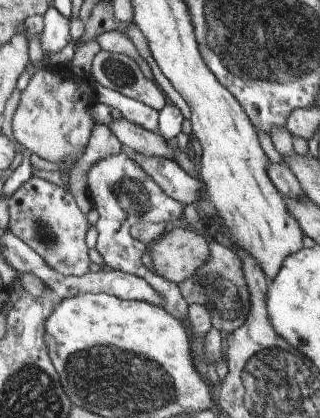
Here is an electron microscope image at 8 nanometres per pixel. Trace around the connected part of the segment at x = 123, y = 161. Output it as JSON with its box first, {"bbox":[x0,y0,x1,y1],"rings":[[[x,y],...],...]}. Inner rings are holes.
{"bbox":[85,152,188,322],"rings":[[[121,152],[99,160],[91,167],[87,172],[86,190],[85,196],[91,208],[97,210],[98,214],[94,224],[97,233],[94,248],[103,258],[105,268],[123,271],[145,280],[164,298],[161,307],[181,322],[185,322],[188,304],[183,300],[177,285],[156,275],[141,263],[144,244],[130,235],[131,225],[135,223],[164,223],[169,226],[170,222],[175,222],[181,216],[184,206],[169,198],[135,161],[123,156]]]}

